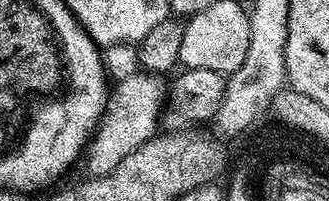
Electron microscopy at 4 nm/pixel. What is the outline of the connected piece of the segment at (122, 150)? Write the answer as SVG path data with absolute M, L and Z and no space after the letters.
M135 72L127 76L126 79L119 81L114 89L109 91L105 97L104 112L100 116L100 121L95 130L91 133L90 139L86 145L86 151L82 156L82 164L88 167L87 175L104 176L112 172L114 166L118 166L119 162L129 156L134 149L140 148L145 141L151 139L151 136L157 129L159 118L162 114L164 104L164 84L157 75L147 72Z

